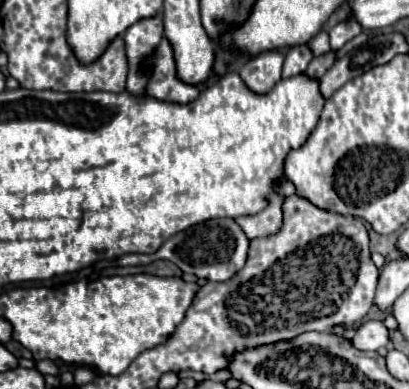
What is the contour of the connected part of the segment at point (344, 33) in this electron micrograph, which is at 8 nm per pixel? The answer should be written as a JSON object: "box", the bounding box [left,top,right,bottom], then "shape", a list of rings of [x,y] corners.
{"box":[329,21,361,51],"shape":[[[341,21],[341,23],[337,23],[337,25],[329,31],[331,49],[333,49],[333,51],[341,49],[347,41],[351,41],[353,37],[357,37],[360,33],[361,25],[357,25],[357,21]]]}

